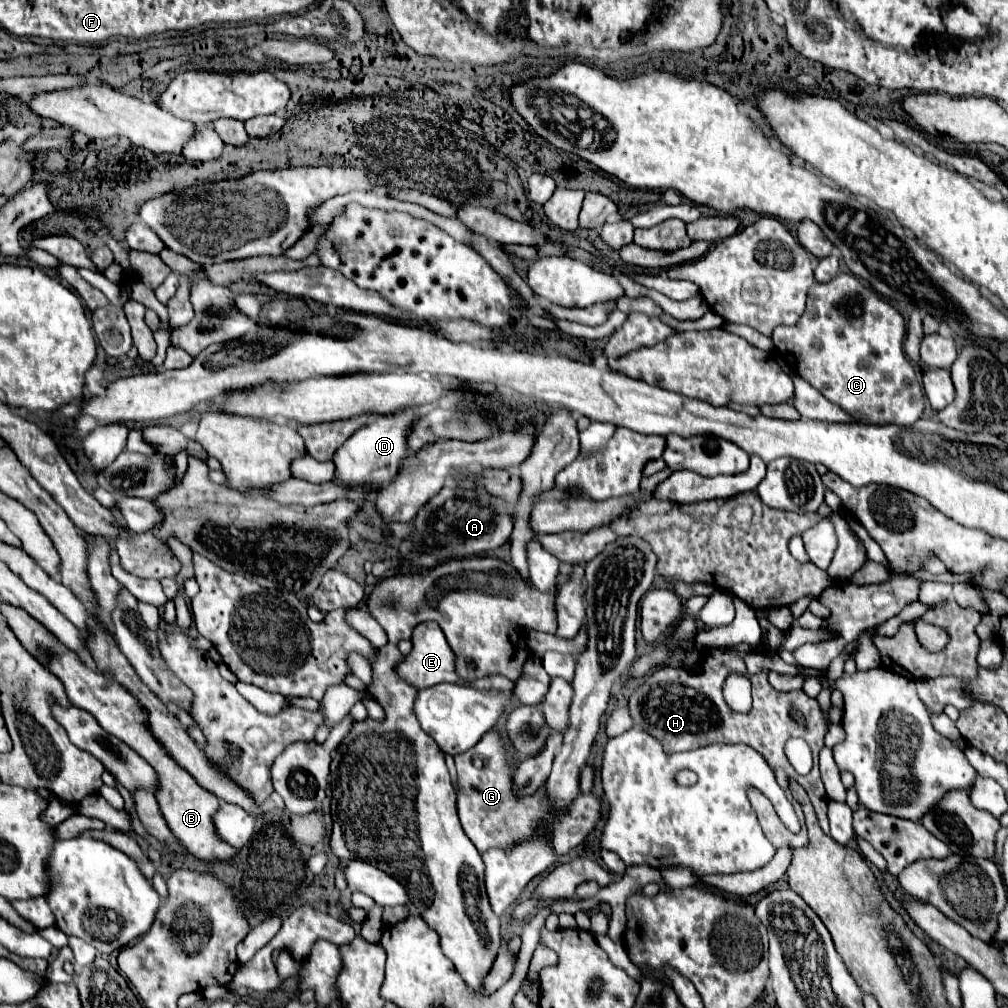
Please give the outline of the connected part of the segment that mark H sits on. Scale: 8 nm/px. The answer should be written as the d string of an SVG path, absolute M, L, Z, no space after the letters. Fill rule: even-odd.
M735 647L735 649L707 649L707 653L703 655L701 661L701 673L699 675L689 675L685 669L675 669L671 665L659 667L653 671L653 675L631 695L629 699L629 713L633 717L633 721L647 731L649 735L653 735L667 753L675 753L675 751L689 751L689 749L697 749L709 743L745 743L751 745L753 749L757 749L759 753L763 753L763 757L767 757L769 765L775 769L779 783L783 787L783 791L787 791L787 799L793 803L795 812L797 813L801 830L799 835L789 833L777 819L771 803L757 789L750 787L747 796L751 802L752 808L757 815L757 821L763 829L763 835L773 843L773 847L807 847L807 827L805 825L805 817L801 805L793 799L791 795L791 781L797 781L809 795L813 807L815 807L815 815L819 819L819 827L829 833L829 823L827 823L827 795L825 795L825 787L819 775L819 751L823 749L823 737L827 733L827 725L823 721L823 713L821 707L817 703L817 699L807 697L801 689L799 691L789 691L789 693L779 693L775 691L769 683L767 683L767 673L759 673L759 675L749 675L745 671L743 659L741 655L749 653L747 647ZM731 673L741 673L747 675L751 685L753 685L753 707L747 713L737 713L733 711L725 699L723 699L723 683L727 679L727 675ZM791 713L801 713L801 717L805 719L805 723L797 723ZM789 737L803 737L811 751L813 751L813 767L809 775L801 777L795 773L795 769L789 765L787 757L783 755L783 745Z

